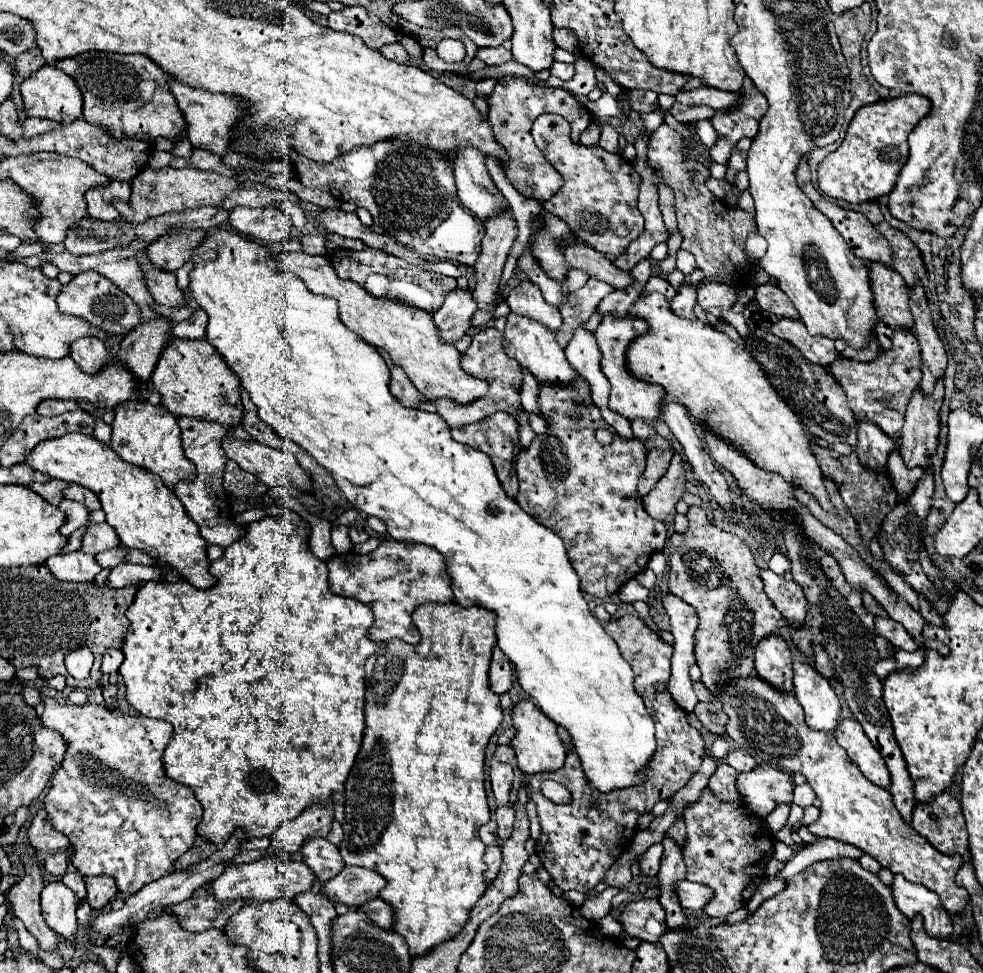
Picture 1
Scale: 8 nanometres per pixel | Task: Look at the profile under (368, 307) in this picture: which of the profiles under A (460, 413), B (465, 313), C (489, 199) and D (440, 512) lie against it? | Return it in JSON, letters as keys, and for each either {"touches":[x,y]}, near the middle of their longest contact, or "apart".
{"A":{"touches":[472,377]},"B":{"touches":[437,332]},"C":"apart","D":{"touches":[328,297]}}

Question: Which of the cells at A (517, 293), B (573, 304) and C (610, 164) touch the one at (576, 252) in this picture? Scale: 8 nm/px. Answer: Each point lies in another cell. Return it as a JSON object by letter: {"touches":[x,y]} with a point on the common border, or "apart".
{"A":"apart","B":{"touches":[604,280]},"C":{"touches":[591,246]}}

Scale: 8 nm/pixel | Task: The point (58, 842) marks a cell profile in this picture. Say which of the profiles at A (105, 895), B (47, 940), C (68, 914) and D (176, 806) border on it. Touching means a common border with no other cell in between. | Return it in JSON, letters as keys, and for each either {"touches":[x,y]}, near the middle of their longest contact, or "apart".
{"A":"apart","B":{"touches":[34,849]},"C":"apart","D":{"touches":[57,830]}}

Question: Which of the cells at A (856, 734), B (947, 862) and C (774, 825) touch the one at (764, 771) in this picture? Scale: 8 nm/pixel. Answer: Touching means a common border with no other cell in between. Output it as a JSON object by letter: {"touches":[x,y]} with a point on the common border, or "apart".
{"A":"apart","B":{"touches":[775,767]},"C":{"touches":[774,808]}}

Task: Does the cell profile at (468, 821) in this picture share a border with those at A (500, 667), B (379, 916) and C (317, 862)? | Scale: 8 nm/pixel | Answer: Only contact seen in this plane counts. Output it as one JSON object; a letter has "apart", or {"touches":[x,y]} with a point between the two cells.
{"A":{"touches":[488,673]},"B":{"touches":[390,907]},"C":{"touches":[341,855]}}

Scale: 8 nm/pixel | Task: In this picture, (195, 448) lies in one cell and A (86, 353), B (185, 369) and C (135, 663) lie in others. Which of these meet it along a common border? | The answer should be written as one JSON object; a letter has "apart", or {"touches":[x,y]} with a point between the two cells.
{"A":"apart","B":{"touches":[205,420]},"C":{"touches":[237,539]}}

